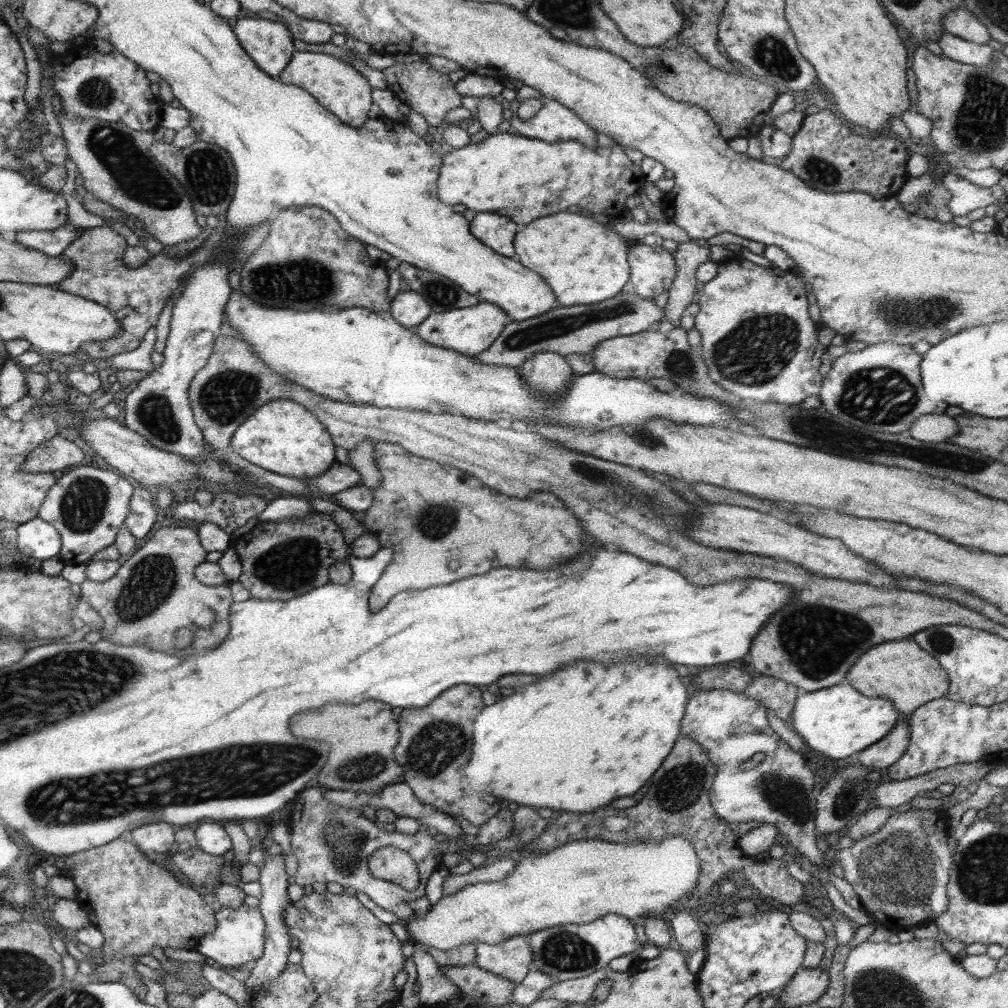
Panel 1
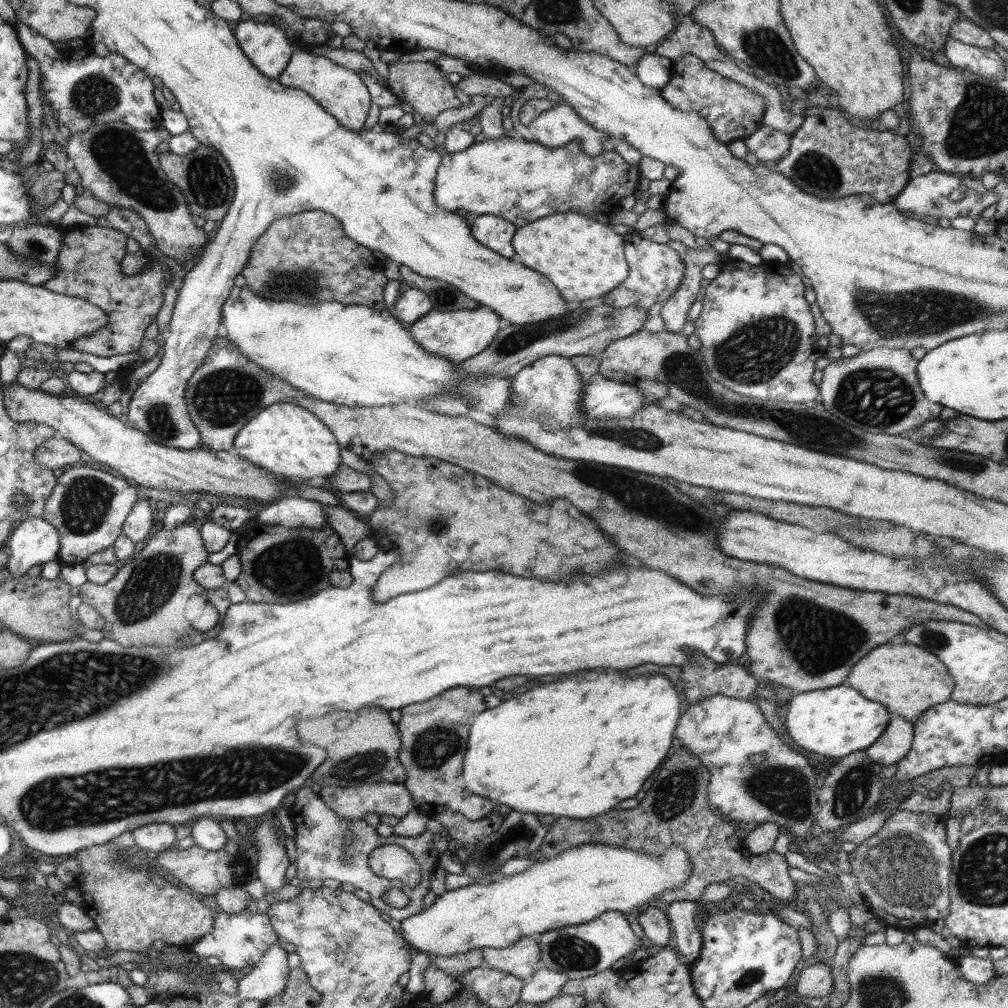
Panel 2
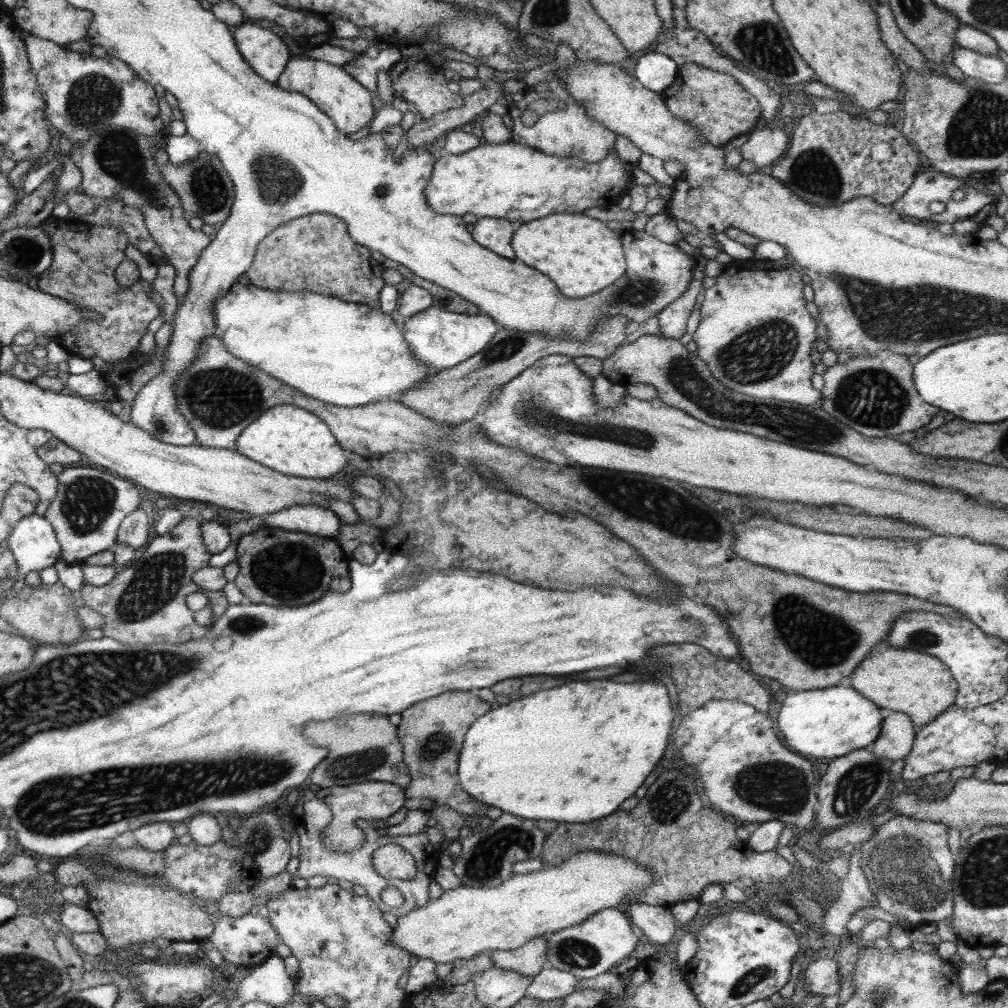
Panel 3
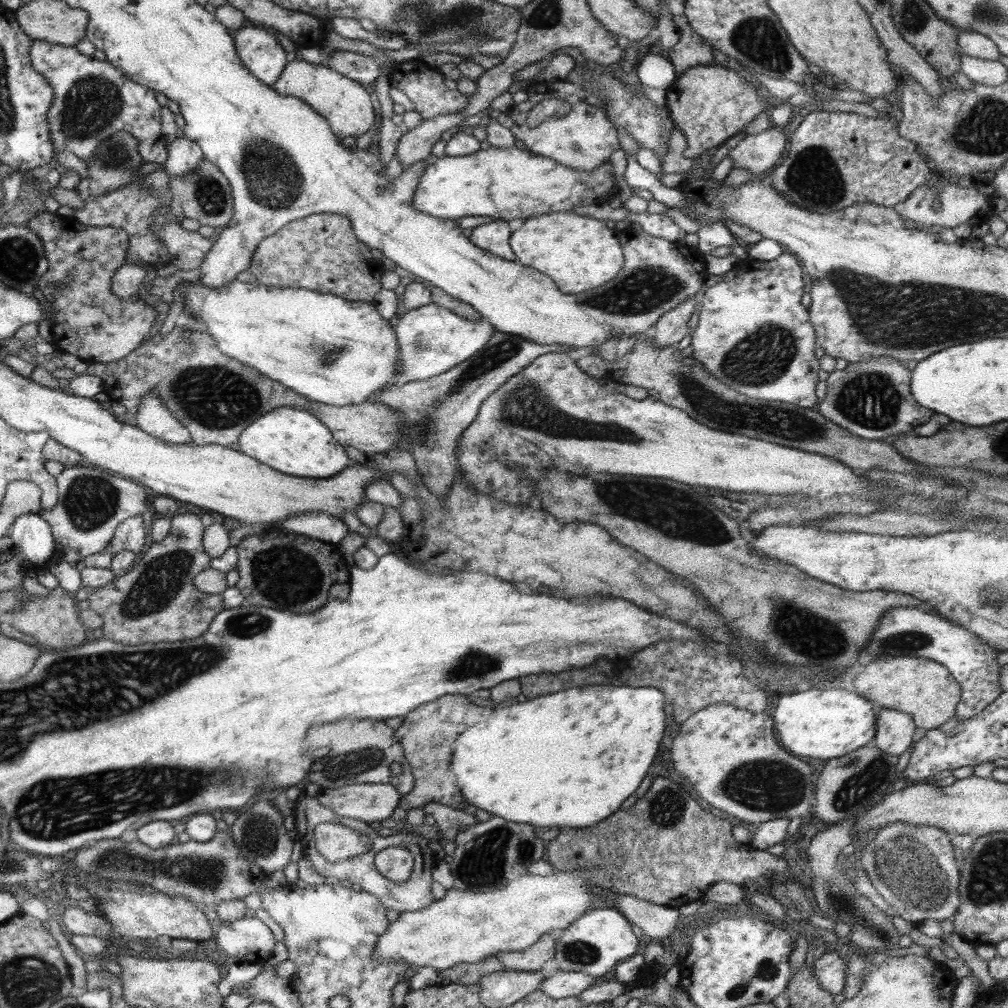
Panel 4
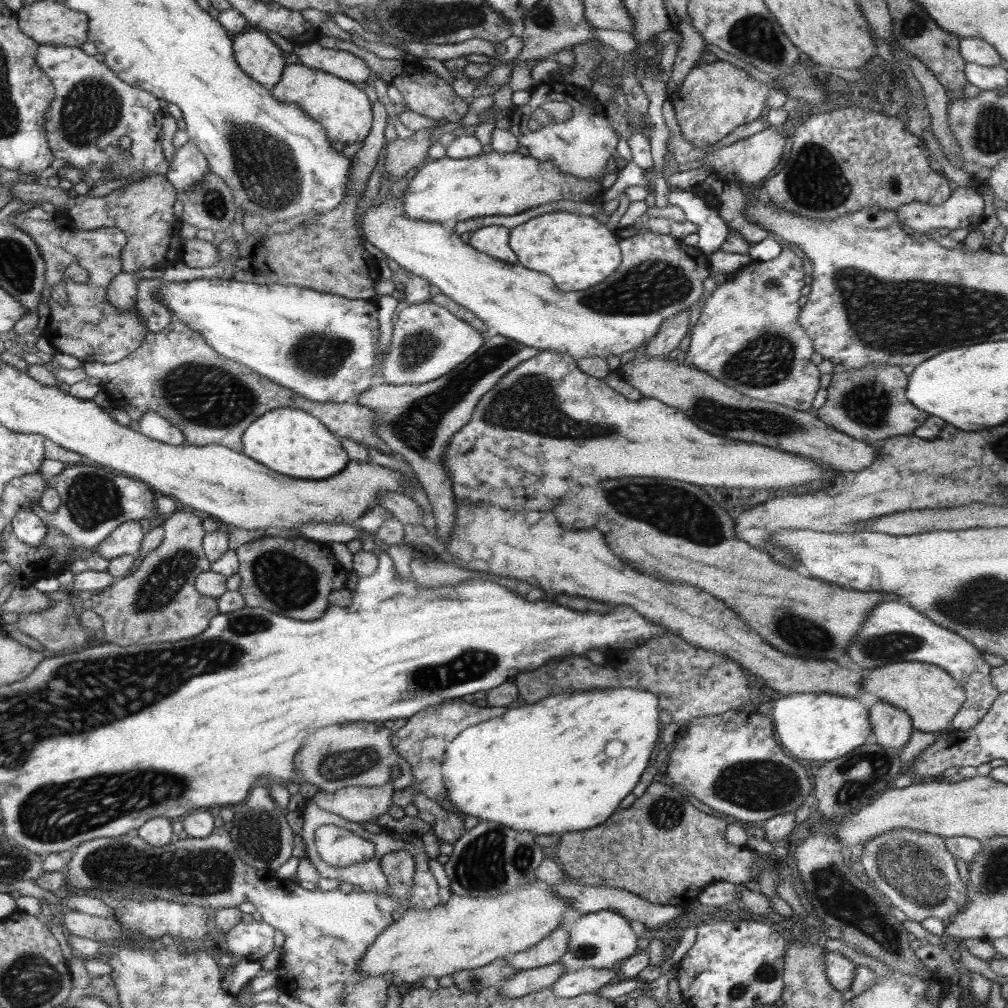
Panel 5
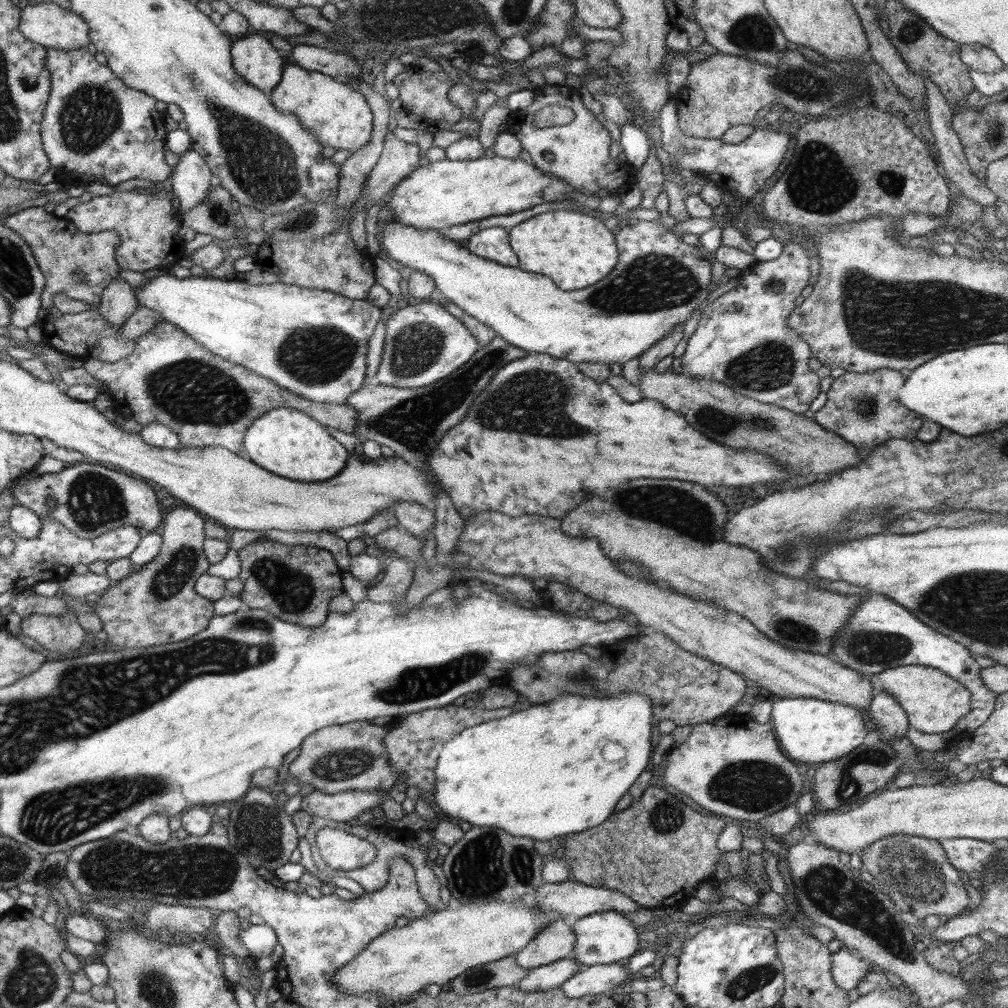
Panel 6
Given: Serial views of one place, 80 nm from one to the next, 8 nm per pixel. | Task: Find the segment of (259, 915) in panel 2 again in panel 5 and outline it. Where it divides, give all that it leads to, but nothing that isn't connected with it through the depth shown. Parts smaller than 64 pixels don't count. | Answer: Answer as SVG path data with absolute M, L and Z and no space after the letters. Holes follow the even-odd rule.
M264 920L244 922L225 932L228 952L235 959L246 958L248 961L258 961L274 950L274 929Z

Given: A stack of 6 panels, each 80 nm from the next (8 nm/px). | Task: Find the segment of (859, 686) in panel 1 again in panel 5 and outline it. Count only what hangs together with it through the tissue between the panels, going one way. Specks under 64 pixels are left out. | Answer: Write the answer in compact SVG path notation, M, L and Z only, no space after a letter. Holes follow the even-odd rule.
M915 660L891 662L886 666L873 668L862 681L861 692L875 694L880 701L907 712L915 730L922 732L944 731L966 702L965 690L948 672L933 664Z

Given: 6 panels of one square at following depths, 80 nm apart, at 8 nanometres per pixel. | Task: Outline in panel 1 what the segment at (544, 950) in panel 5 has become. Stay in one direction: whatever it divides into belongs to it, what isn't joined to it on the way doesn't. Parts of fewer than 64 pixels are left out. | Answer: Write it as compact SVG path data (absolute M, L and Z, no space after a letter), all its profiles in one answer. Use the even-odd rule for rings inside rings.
M510 936L500 944L475 943L475 964L481 969L518 984L532 968L532 951L525 936Z

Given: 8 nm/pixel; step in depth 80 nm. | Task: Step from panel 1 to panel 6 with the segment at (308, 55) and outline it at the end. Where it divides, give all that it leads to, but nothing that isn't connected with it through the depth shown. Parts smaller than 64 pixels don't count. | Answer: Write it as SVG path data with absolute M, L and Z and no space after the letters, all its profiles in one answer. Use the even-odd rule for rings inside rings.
M293 64L283 68L282 80L269 99L282 114L292 113L300 124L319 138L322 146L351 153L366 146L373 129L373 114L367 100L333 76L311 71Z

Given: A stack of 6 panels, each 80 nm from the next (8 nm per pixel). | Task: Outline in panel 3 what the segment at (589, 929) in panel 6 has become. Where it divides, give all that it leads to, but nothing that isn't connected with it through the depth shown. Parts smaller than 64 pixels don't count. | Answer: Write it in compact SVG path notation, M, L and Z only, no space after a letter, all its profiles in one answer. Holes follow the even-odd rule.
M604 908L581 924L548 934L547 961L554 968L572 973L580 979L594 978L611 971L615 965L634 955L639 938L632 932L630 923L624 910Z

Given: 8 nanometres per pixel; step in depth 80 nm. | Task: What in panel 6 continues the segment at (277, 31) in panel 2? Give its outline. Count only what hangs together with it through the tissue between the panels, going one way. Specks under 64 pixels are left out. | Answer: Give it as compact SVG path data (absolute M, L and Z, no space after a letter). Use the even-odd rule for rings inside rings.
M252 32L250 36L233 40L232 66L246 83L269 97L282 80L285 67L278 51L270 43L267 34Z

